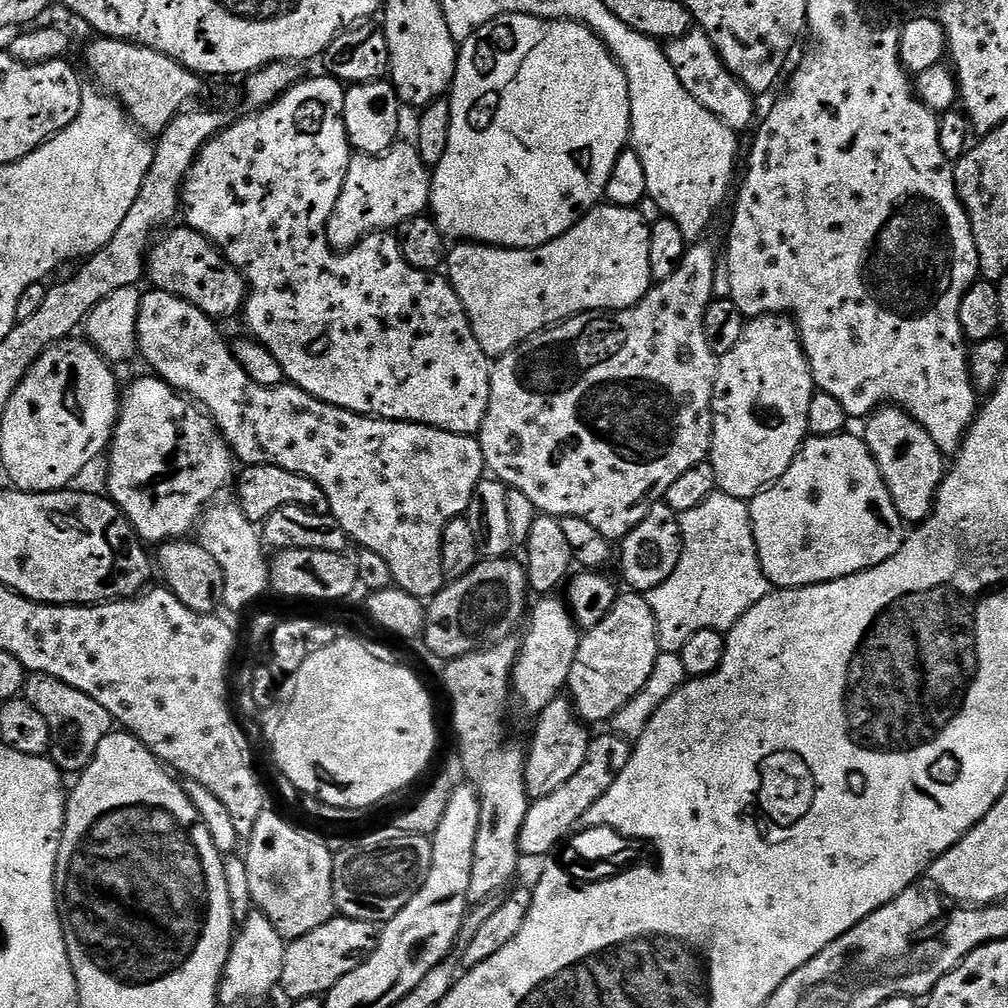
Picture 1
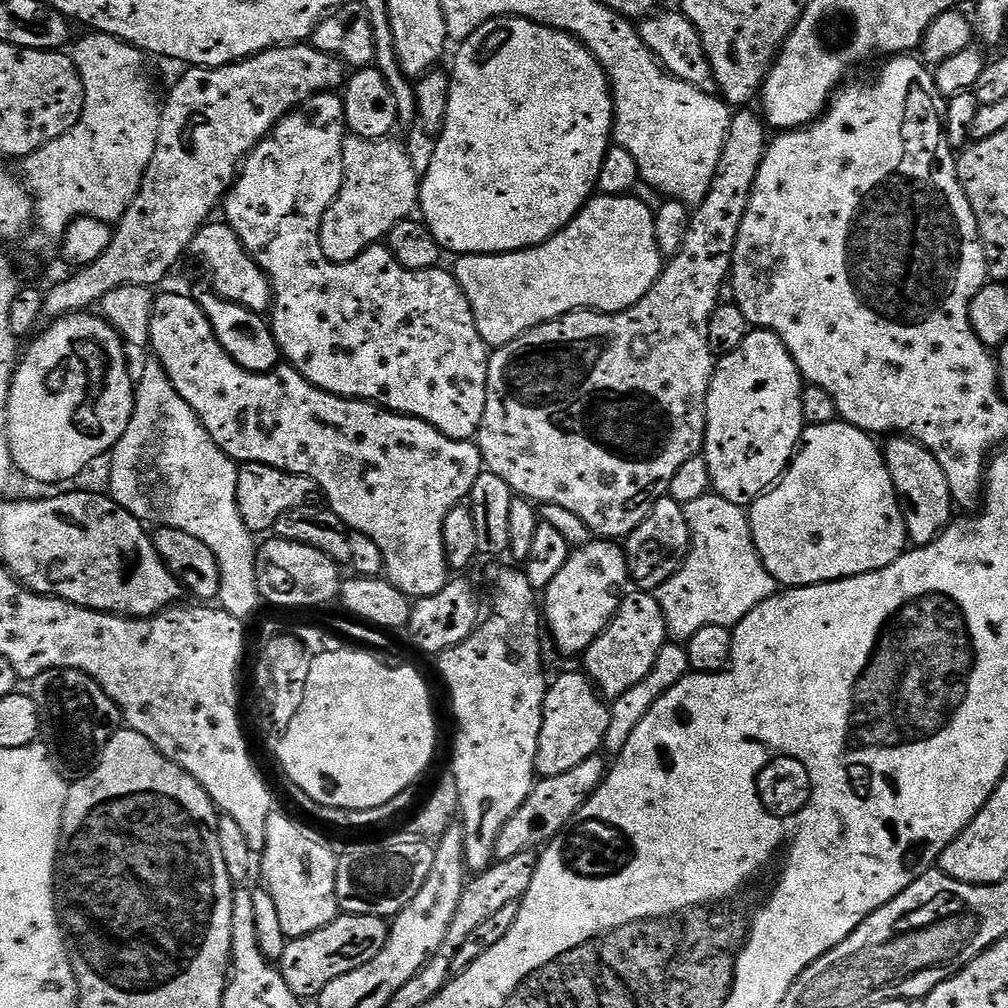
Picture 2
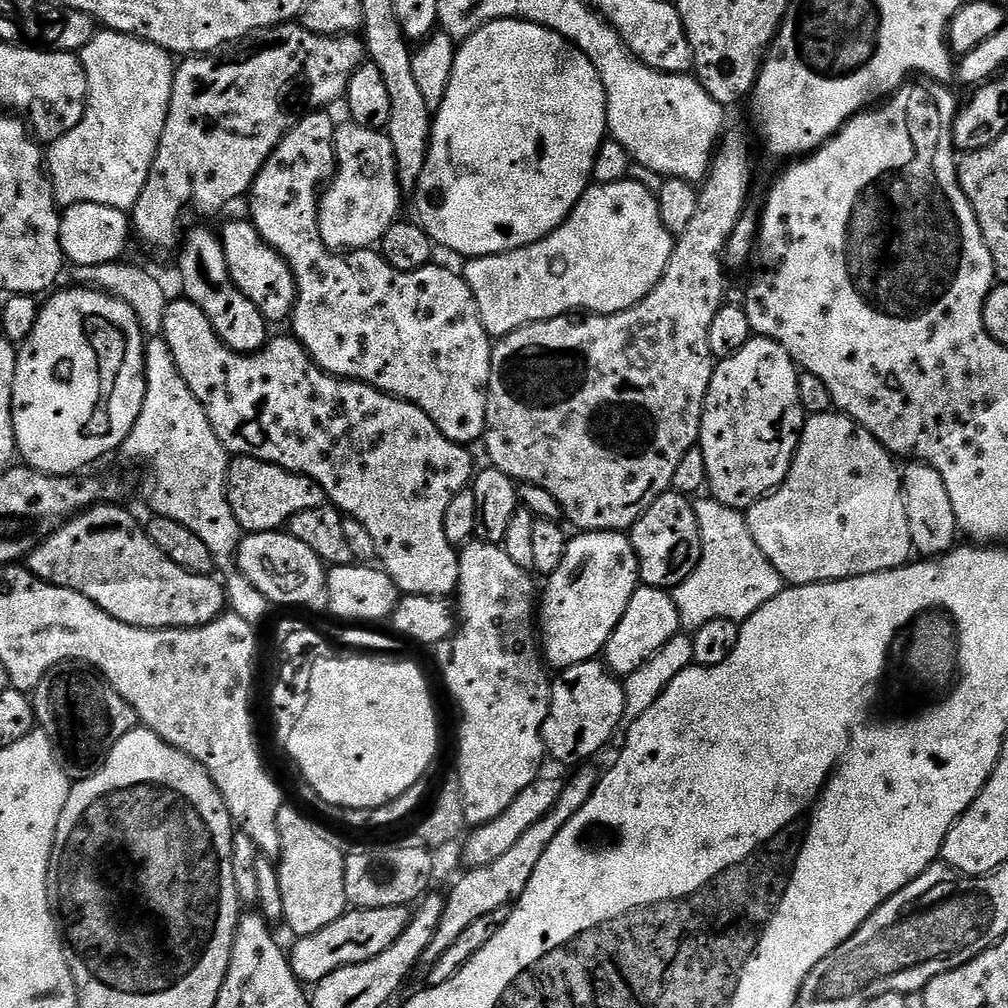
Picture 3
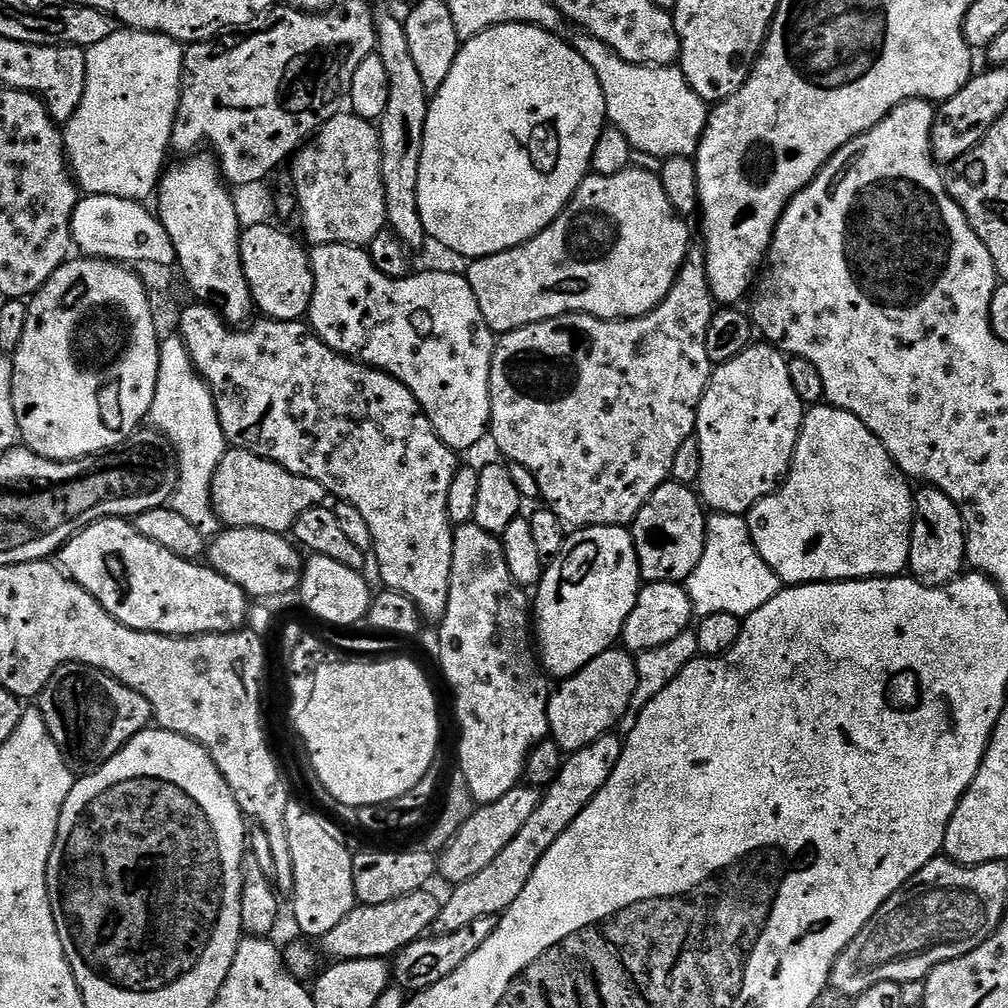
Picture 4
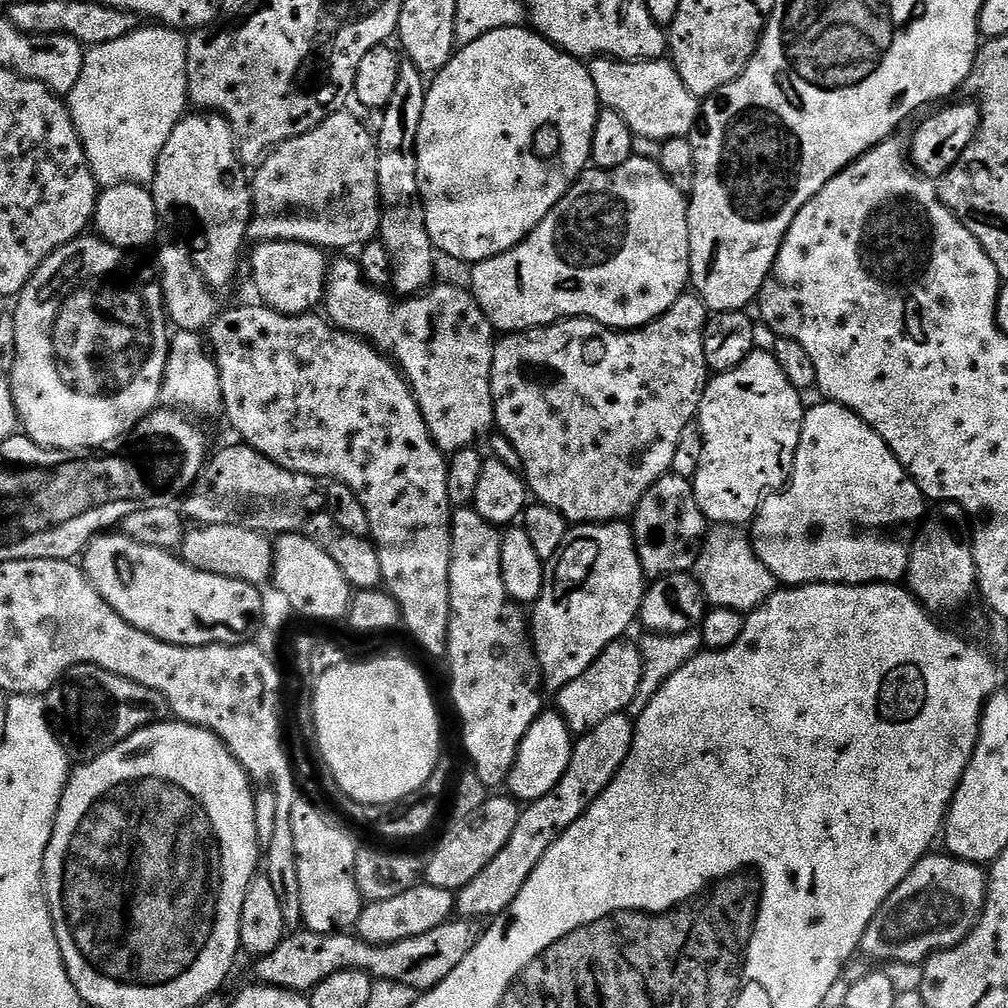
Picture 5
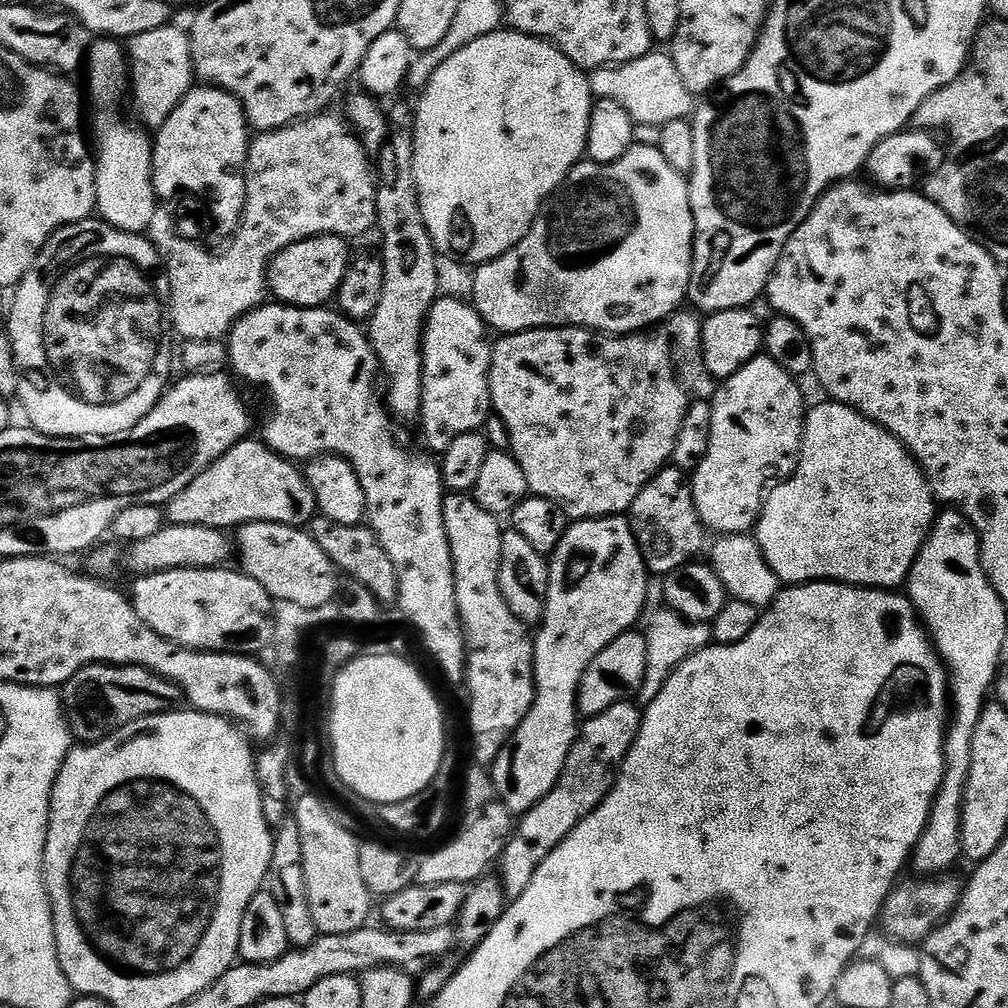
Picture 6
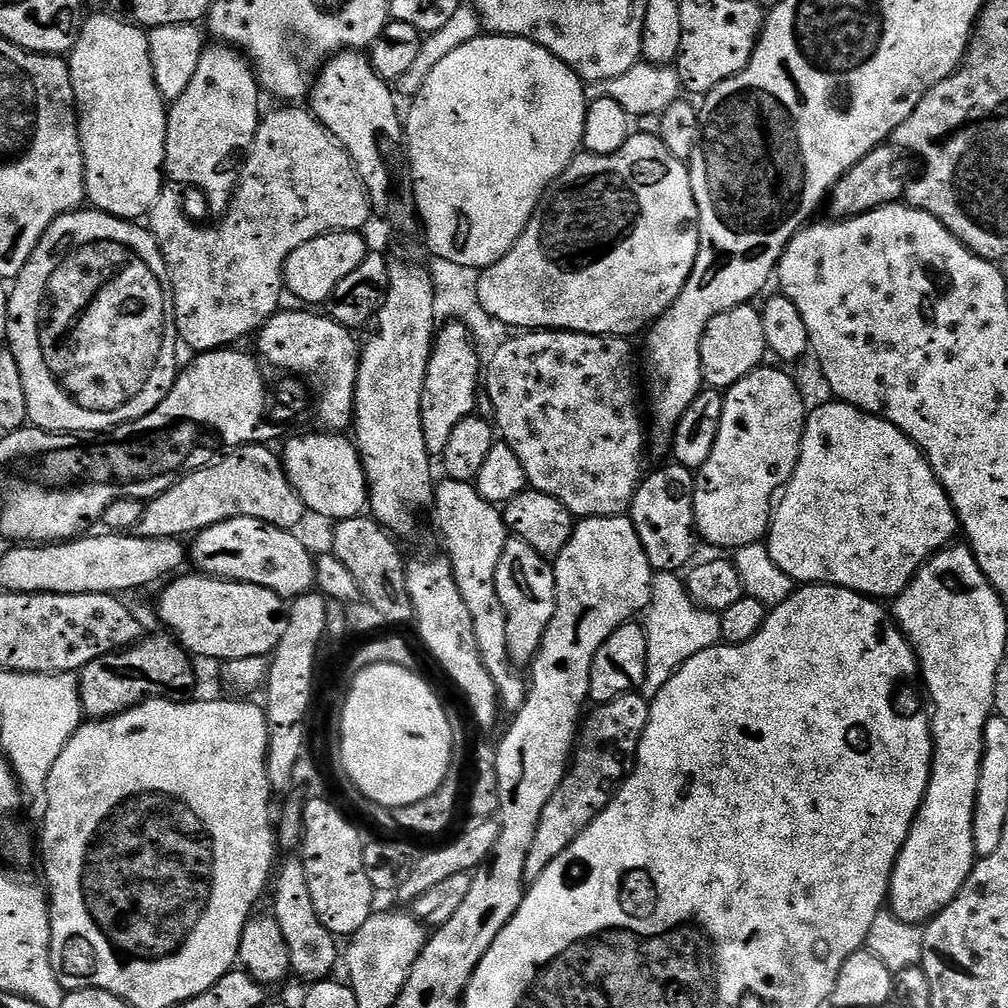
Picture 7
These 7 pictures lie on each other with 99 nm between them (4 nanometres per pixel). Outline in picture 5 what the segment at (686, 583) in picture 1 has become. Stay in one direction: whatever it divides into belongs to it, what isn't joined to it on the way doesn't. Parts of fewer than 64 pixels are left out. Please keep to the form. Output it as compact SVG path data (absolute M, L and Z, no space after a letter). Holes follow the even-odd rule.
M720 526L712 531L707 533L694 569L704 598L712 608L729 608L735 612L751 614L777 591L776 575L756 557L751 539L745 533L743 536L739 527Z

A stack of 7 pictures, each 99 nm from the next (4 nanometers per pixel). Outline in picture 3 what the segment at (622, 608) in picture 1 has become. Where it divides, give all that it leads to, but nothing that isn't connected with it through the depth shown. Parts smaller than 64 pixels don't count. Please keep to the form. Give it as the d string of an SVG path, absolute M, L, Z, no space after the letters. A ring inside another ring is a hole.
M637 586L634 598L630 598L630 606L626 606L626 614L622 614L622 622L614 626L614 634L610 634L606 642L602 653L603 663L621 678L634 674L642 662L654 658L654 654L680 631L678 606L672 600L672 592L663 588Z

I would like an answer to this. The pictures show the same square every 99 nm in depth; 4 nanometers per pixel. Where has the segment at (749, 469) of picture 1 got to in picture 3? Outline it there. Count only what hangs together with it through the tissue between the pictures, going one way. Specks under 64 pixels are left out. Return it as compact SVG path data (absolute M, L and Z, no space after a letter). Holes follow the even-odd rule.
M765 336L752 339L730 358L713 367L708 393L704 399L704 413L700 423L698 447L706 458L707 491L711 499L731 508L747 510L769 492L776 491L788 477L796 447L800 445L800 431L804 428L806 413L798 398L798 369L796 363L782 350L782 346Z

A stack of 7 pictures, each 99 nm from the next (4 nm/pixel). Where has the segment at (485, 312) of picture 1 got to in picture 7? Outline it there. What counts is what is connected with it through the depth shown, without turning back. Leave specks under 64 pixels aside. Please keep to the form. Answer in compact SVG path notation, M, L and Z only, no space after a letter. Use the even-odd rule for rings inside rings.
M640 132L629 135L628 140L616 153L609 156L591 154L577 155L570 162L566 171L552 181L552 185L544 191L540 205L534 210L526 230L516 240L516 244L505 256L483 269L478 282L478 298L485 308L486 314L493 316L498 322L508 324L512 330L559 330L562 332L584 332L588 336L623 336L632 338L635 332L643 333L656 319L670 307L682 294L682 286L686 286L688 275L694 270L694 262L698 258L698 238L700 223L698 222L698 206L692 193L692 173L685 161L674 158L670 150L661 142L659 135Z

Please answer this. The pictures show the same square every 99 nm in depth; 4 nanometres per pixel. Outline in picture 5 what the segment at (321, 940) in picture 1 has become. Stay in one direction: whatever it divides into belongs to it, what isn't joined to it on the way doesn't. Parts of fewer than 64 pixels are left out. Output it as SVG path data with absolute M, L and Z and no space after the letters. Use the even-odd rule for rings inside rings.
M426 882L415 884L394 898L373 900L360 911L360 921L355 926L355 935L371 944L393 944L406 938L418 938L429 930L449 923L456 912L456 897L442 886L430 886Z

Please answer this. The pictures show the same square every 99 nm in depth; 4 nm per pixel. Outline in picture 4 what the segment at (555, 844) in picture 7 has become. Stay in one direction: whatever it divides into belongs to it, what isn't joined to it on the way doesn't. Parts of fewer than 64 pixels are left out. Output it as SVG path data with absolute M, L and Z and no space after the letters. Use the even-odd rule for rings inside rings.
M609 734L590 742L582 750L571 753L561 763L560 773L552 779L552 783L543 789L538 810L530 814L530 819L522 830L518 830L518 835L499 852L498 858L490 862L490 866L484 867L474 878L466 882L455 885L451 889L452 893L443 897L438 918L432 924L432 932L437 936L449 936L454 934L454 930L462 930L465 926L470 926L477 918L487 916L499 917L518 899L518 894L526 890L526 882L530 882L530 874L546 858L546 850L570 830L574 818L586 810L588 803L606 786L610 774L614 774L614 766L618 766L618 758L622 758L624 741L619 735Z

